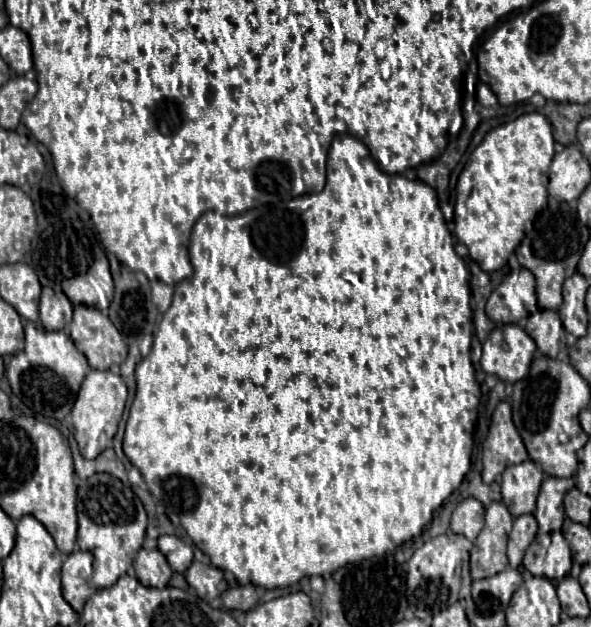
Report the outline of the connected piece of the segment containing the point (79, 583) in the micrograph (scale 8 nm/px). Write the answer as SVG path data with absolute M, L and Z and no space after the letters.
M73 551L65 557L63 575L61 575L61 591L65 601L77 611L83 611L85 601L91 597L91 575L93 575L93 555L89 551Z

